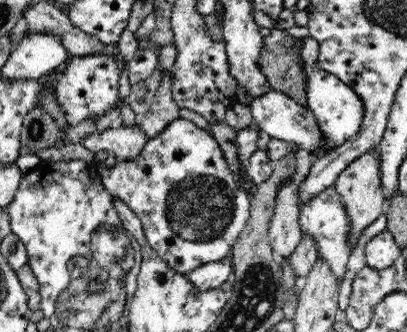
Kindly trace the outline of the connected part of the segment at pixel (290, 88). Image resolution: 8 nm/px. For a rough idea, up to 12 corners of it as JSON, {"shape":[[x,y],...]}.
{"shape":[[277,28],[264,37],[259,68],[271,88],[307,107],[300,50],[307,38]]}

